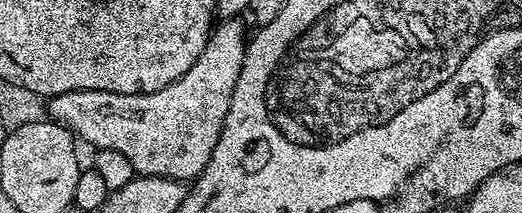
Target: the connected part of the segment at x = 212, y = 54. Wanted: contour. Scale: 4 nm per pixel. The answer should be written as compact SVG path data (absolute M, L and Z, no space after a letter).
M237 17L221 19L209 32L209 40L199 61L195 61L195 65L191 65L191 69L187 69L183 77L171 81L171 85L155 93L142 95L124 95L106 91L59 93L48 100L48 118L73 132L82 144L90 143L90 148L98 151L116 149L119 153L123 153L123 157L131 161L138 176L150 175L160 179L192 181L203 173L207 161L211 161L211 153L215 153L215 145L219 141L227 109L231 109L231 97L235 93L236 83L239 82L239 69L243 69L243 57L247 46L247 34L245 35L245 27L241 22L242 20Z

